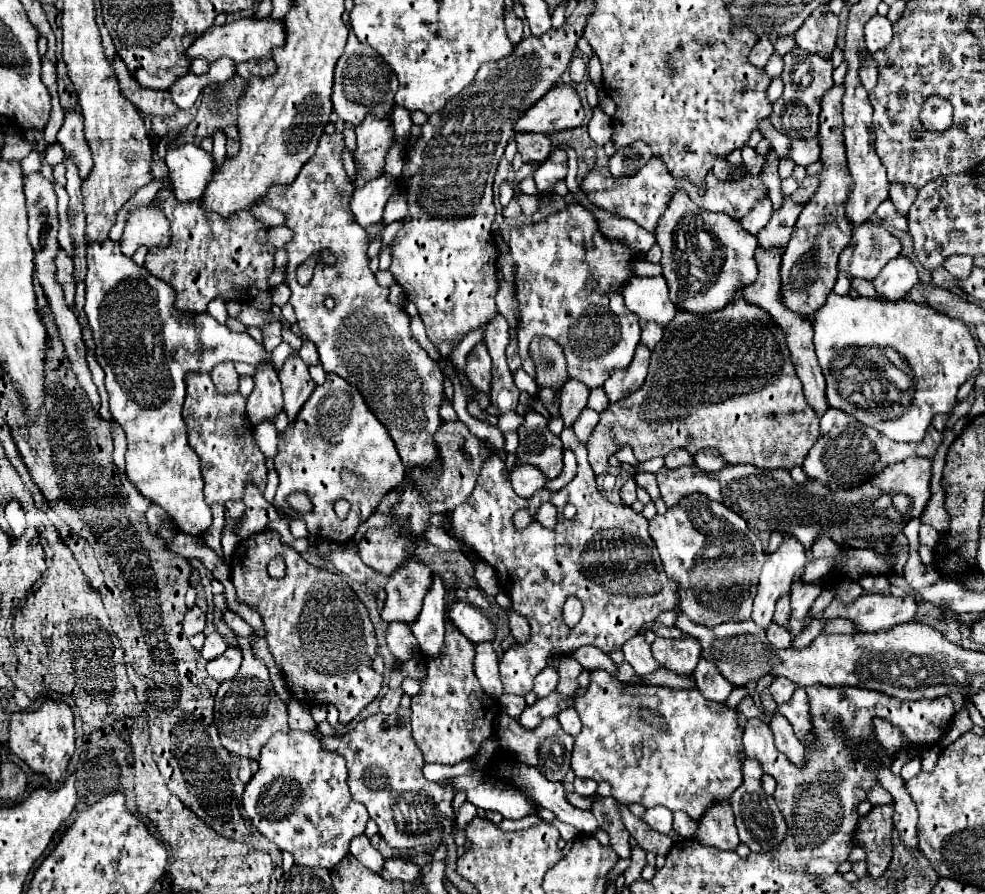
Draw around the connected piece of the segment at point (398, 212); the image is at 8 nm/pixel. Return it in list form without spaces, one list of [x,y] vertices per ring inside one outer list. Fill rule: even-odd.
[[[394,191],[392,197],[386,203],[384,219],[382,223],[392,223],[396,219],[404,219],[404,213],[408,213],[408,195],[404,191]]]

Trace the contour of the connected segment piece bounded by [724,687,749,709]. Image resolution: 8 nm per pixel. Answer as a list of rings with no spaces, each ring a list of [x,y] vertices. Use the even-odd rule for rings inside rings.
[[[745,687],[734,688],[724,704],[727,707],[730,707],[731,709],[734,709],[748,695],[749,694],[748,694]]]

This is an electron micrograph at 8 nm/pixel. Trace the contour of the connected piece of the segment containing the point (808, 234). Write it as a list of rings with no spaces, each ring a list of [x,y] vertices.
[[[834,85],[826,91],[822,97],[822,111],[820,111],[820,127],[818,127],[818,139],[820,139],[820,163],[822,171],[818,175],[820,185],[814,193],[814,197],[804,205],[796,225],[794,233],[788,241],[786,253],[782,257],[780,277],[782,277],[782,299],[786,299],[786,307],[792,307],[792,311],[802,313],[806,317],[814,315],[818,307],[826,303],[826,297],[832,293],[832,287],[838,277],[838,255],[842,249],[846,249],[852,241],[852,223],[848,221],[844,207],[848,201],[848,195],[852,191],[852,177],[846,163],[844,153],[844,137],[842,137],[842,87]]]

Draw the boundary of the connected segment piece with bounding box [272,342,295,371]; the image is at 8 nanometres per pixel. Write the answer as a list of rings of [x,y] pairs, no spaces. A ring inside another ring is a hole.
[[[280,343],[272,352],[274,368],[278,371],[282,367],[284,361],[294,353],[295,351],[287,343]]]

